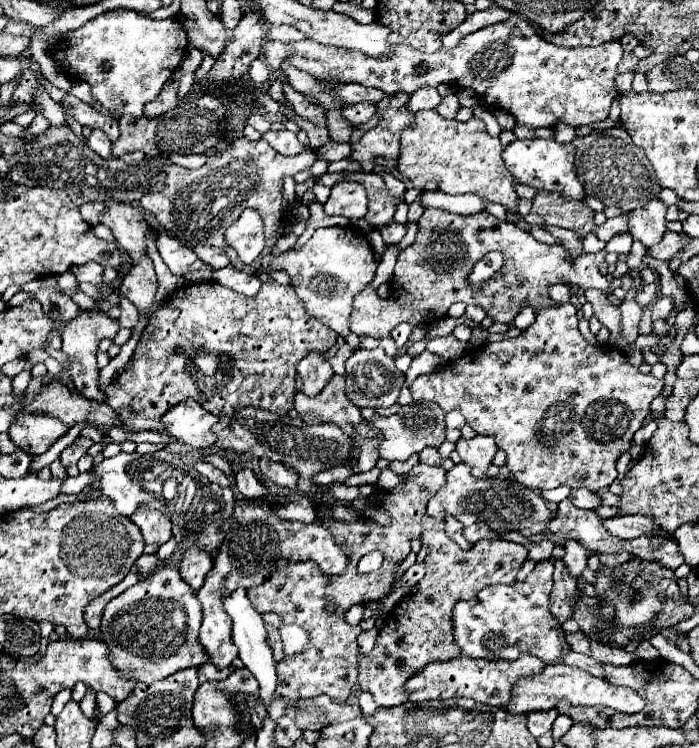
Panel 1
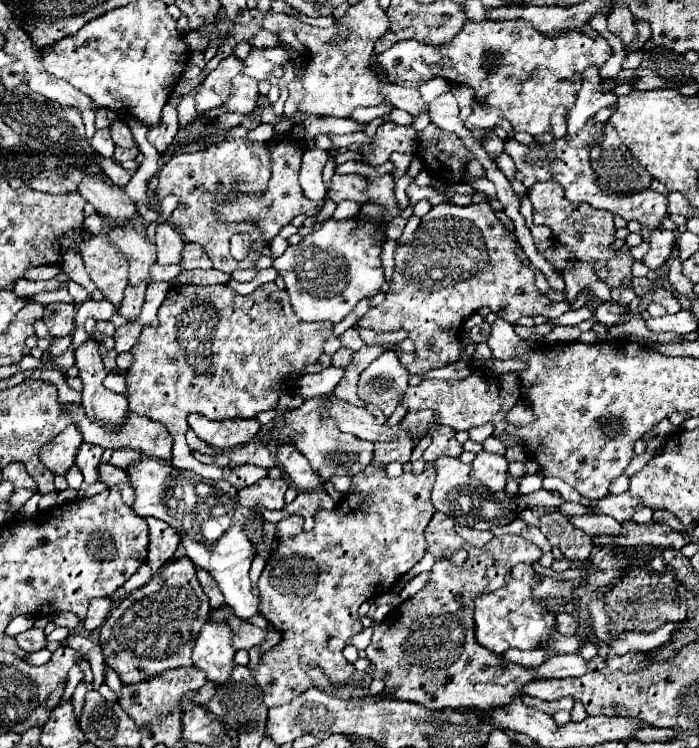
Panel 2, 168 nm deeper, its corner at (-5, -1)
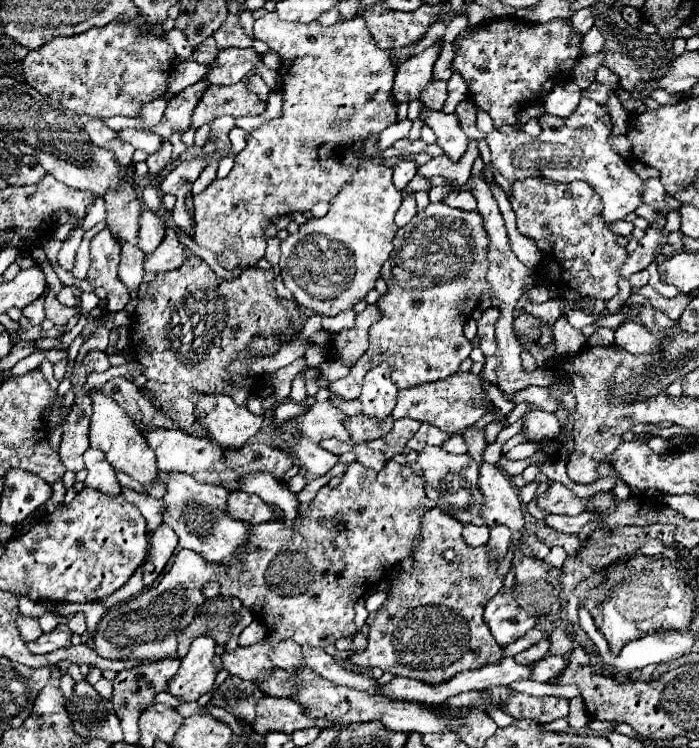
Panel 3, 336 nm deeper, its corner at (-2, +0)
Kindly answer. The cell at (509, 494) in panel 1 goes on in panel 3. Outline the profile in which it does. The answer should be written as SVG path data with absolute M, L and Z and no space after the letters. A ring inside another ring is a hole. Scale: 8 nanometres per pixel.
M426 445L418 453L418 465L424 471L426 497L432 499L438 509L456 517L462 523L470 523L472 517L480 513L482 495L478 491L478 465L472 461L470 455L454 455L444 451L442 447Z

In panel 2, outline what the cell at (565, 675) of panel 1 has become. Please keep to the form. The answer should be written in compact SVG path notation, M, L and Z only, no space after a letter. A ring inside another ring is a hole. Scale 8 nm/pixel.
M435 512L427 530L427 550L437 556L435 566L431 570L431 578L427 586L417 592L413 598L405 600L403 604L395 606L385 620L375 626L371 644L367 646L365 654L371 660L371 666L367 674L373 680L383 680L385 690L391 690L393 700L409 700L409 702L419 702L427 708L469 708L469 710L495 710L503 708L513 702L513 698L523 696L523 686L535 678L533 670L527 670L523 666L501 666L501 656L491 654L483 646L475 642L475 630L473 630L473 596L475 594L485 594L499 590L505 584L505 576L513 570L517 564L533 564L541 558L541 550L527 542L521 536L503 536L503 538L493 538L487 546L483 548L473 548L459 534L455 532L455 524L449 516ZM465 548L469 552L467 560L457 566L451 562L451 556L455 550Z

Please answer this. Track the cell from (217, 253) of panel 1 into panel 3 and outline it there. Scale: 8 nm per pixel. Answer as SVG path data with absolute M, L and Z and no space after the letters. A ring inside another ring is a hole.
M166 229L164 241L150 253L144 261L144 271L146 273L160 273L160 271L172 271L180 263L184 263L184 249L182 243L178 241L174 229Z

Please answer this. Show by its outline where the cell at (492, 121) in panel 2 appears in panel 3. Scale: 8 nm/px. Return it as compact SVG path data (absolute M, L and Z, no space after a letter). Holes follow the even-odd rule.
M424 109L420 119L424 119L426 125L438 135L438 145L444 149L450 161L458 163L468 143L468 137L460 129L458 119L454 115L444 115L442 111L430 111L430 109Z

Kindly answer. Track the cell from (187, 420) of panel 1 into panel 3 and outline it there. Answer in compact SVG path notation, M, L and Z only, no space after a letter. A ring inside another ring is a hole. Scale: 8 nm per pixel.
M220 393L218 395L204 395L204 397L200 397L198 403L196 403L196 409L194 409L194 415L210 431L212 439L218 445L224 445L228 449L236 449L236 447L244 445L250 437L254 437L260 431L260 425L262 425L262 419L264 419L264 415L254 415L246 407L236 405L232 401L232 397L220 395Z

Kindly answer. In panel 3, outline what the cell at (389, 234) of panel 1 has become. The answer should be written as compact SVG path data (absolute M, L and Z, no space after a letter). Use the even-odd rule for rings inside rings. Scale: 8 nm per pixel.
M406 197L396 213L396 225L404 227L414 215L416 215L416 201L414 201L414 197Z

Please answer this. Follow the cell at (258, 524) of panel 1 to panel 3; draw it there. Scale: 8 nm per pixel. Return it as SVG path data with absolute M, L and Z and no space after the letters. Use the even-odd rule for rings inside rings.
M210 637L194 639L188 655L182 659L176 677L168 681L166 691L180 701L198 701L204 693L212 691L216 679L216 671L212 665L214 649L216 641L212 641Z

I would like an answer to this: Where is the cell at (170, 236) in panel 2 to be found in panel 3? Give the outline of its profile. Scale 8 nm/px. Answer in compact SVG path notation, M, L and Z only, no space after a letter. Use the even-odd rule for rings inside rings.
M142 209L140 213L140 233L138 233L138 247L148 255L152 253L164 239L166 223L150 209Z

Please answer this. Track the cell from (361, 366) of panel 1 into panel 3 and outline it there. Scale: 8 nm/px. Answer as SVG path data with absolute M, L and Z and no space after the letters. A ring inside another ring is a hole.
M386 363L370 369L362 383L362 393L358 401L362 403L362 413L382 419L396 407L396 393L400 389L390 379L390 367Z

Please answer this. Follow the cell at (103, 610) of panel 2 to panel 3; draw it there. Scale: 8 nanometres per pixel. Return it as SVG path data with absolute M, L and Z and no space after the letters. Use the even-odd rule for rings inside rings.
M76 613L68 623L68 629L76 635L84 635L86 633L86 623L84 623L84 613Z

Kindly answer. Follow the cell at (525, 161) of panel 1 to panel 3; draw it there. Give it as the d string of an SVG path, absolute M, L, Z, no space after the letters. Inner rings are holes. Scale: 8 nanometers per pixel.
M582 97L578 107L568 117L544 113L542 117L538 117L538 125L542 127L542 133L538 137L530 137L524 131L500 133L498 129L486 135L492 165L510 183L524 177L546 177L554 183L570 183L574 179L582 179L600 195L606 223L624 219L638 205L642 205L640 189L644 181L618 153L612 151L608 143L612 121L602 105L588 97Z

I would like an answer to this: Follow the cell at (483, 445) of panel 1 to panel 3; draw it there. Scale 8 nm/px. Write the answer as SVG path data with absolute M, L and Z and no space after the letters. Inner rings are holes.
M484 463L480 467L478 489L484 497L480 507L480 517L486 521L486 527L492 529L496 525L506 525L518 531L524 531L524 517L522 517L522 501L506 479L502 469L496 465Z

